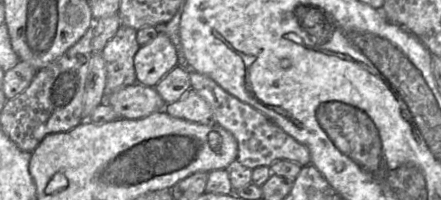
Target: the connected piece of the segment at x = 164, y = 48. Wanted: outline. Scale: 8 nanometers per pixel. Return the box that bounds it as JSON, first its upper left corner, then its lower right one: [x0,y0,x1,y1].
[134,32,177,87]

